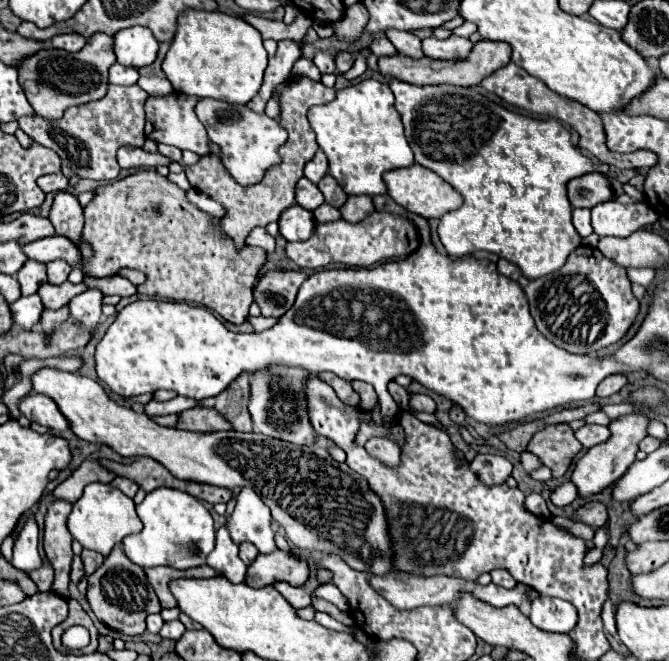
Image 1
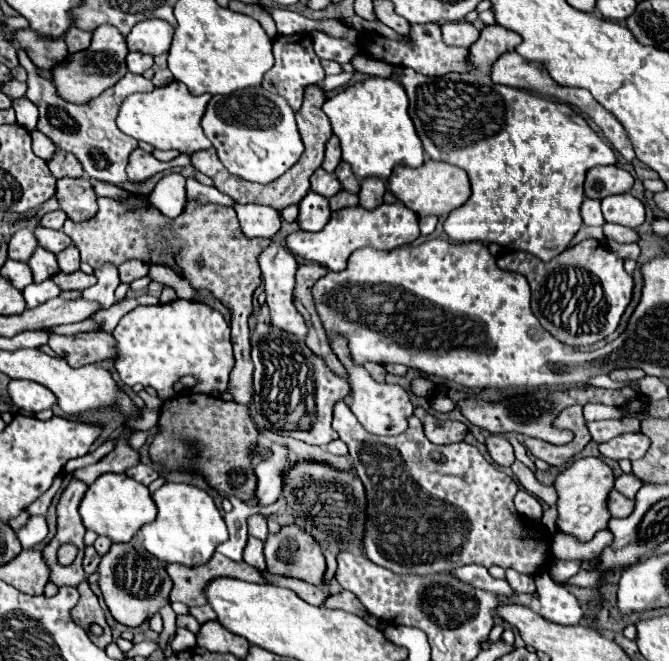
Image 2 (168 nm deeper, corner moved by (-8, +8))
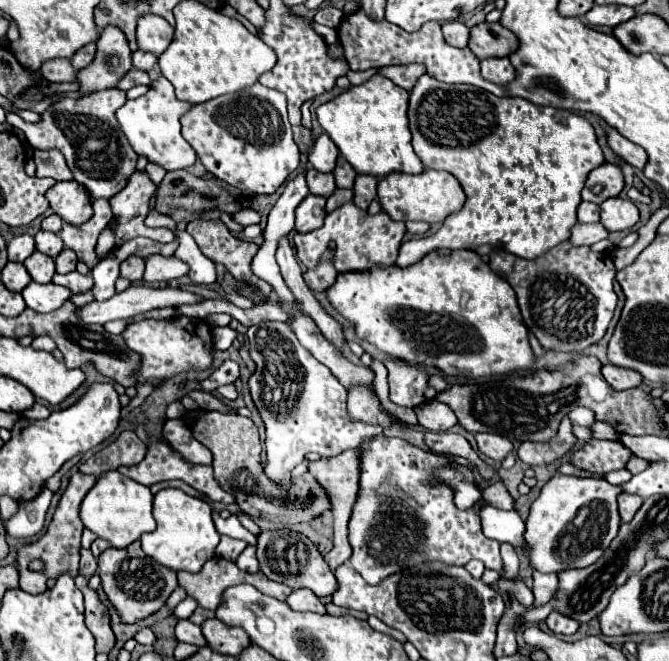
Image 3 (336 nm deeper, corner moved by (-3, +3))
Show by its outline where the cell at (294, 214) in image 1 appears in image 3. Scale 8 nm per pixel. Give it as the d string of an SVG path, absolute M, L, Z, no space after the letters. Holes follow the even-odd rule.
M307 195L303 199L303 205L297 205L295 209L295 231L307 233L319 229L319 225L323 225L325 215L325 199L319 195Z

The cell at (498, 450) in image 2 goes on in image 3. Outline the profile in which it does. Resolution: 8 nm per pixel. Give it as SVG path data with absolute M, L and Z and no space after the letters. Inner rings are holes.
M479 433L479 435L475 435L475 439L477 439L479 451L497 463L501 463L507 457L507 453L513 449L513 445L507 437L501 437L495 433Z

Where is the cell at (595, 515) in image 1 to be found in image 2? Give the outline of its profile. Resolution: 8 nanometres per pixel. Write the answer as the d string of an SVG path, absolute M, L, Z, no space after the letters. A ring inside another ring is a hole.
M616 490L610 492L610 496L608 496L608 512L610 512L610 516L614 516L614 518L624 518L624 516L628 516L628 514L632 512L632 508L634 508L634 500L624 498L624 496L622 496L620 492L616 492Z

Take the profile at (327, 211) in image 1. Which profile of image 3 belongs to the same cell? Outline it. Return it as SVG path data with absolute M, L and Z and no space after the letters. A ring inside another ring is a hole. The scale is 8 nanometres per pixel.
M335 189L333 195L327 199L327 211L337 209L339 205L349 203L349 201L353 201L353 191L351 189Z

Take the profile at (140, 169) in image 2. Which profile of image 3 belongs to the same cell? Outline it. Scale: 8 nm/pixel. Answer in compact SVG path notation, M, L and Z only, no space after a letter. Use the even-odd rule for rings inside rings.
M135 173L129 177L129 183L123 191L109 199L113 219L109 227L115 231L115 245L123 245L125 241L141 235L155 239L159 243L171 243L175 235L167 228L149 229L145 227L145 217L149 213L149 199L155 191L155 185L147 177L147 173Z

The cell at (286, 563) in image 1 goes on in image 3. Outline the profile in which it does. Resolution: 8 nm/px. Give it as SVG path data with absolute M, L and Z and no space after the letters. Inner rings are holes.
M279 529L279 531L263 531L257 537L257 557L261 571L277 583L283 583L291 589L311 589L317 597L327 597L337 591L337 579L329 565L325 563L323 555L319 553L317 545L305 537L303 533L295 533L289 529Z

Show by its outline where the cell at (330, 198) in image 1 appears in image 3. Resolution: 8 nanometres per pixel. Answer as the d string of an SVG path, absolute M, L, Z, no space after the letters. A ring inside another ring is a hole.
M337 157L337 165L333 169L333 175L335 175L335 181L337 181L337 187L341 189L353 189L353 181L355 181L355 169L349 165L349 161L345 157Z

